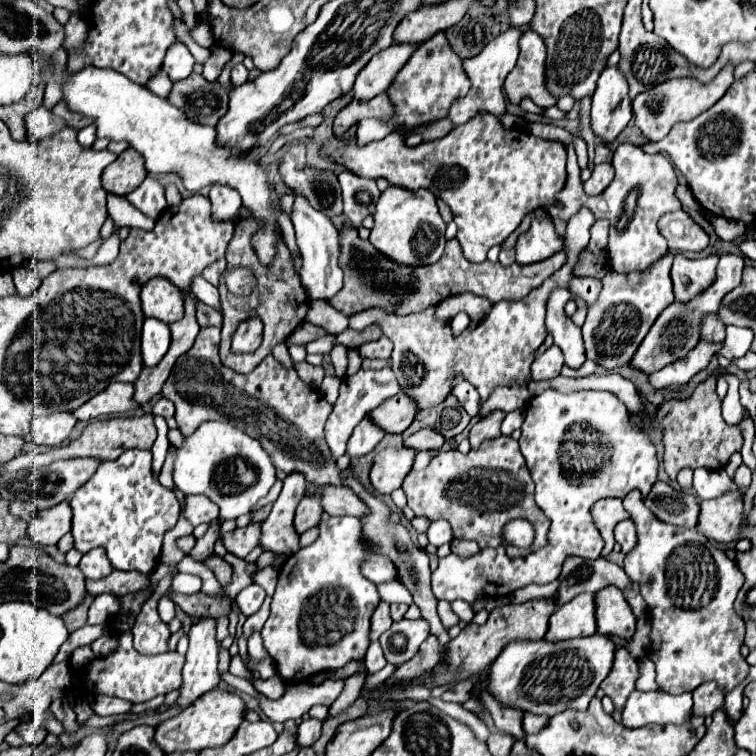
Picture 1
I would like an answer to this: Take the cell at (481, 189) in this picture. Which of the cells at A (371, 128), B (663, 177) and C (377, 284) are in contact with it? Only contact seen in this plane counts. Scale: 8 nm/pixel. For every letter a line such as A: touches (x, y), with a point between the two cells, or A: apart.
A: touches (375, 140)
B: touches (564, 184)
C: touches (465, 256)

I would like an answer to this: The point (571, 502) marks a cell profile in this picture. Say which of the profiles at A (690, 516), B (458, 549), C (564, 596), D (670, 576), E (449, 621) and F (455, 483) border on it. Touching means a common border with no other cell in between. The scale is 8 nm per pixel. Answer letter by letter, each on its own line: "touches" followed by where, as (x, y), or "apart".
A: touches (650, 489)
B: touches (467, 557)
C: touches (577, 556)
D: touches (636, 490)
E: touches (444, 599)
F: touches (535, 504)

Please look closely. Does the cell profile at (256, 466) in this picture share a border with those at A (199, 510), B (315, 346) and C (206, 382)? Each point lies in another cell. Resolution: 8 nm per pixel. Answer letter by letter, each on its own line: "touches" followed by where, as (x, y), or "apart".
A: touches (208, 499)
B: apart
C: touches (246, 433)

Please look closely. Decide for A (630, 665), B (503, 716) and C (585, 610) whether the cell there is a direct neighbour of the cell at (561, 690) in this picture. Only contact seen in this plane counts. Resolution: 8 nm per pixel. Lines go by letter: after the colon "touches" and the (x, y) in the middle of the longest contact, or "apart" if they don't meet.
A: touches (609, 669)
B: touches (501, 703)
C: touches (569, 639)

